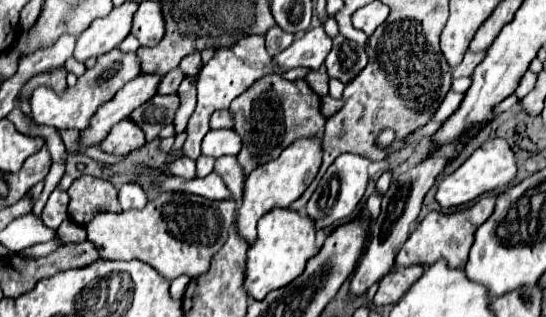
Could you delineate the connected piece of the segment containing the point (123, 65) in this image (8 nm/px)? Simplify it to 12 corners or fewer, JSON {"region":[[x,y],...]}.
{"region":[[136,52],[98,56],[74,86],[32,92],[32,120],[86,130],[90,118],[140,74]]}

